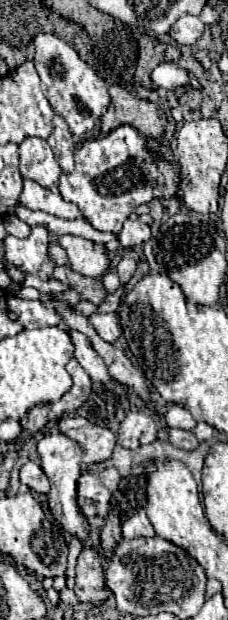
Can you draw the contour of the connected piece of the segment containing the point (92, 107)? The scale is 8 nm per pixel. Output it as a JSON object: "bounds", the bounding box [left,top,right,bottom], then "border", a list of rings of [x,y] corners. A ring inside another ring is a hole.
{"bounds":[34,34,110,136],"border":[[[54,34],[34,36],[34,46],[34,65],[40,74],[44,94],[50,100],[54,114],[66,120],[74,136],[82,136],[84,132],[92,130],[96,120],[110,106],[110,94],[104,80],[84,60],[80,60],[80,56],[72,46],[68,46],[64,40],[56,38]]]}

